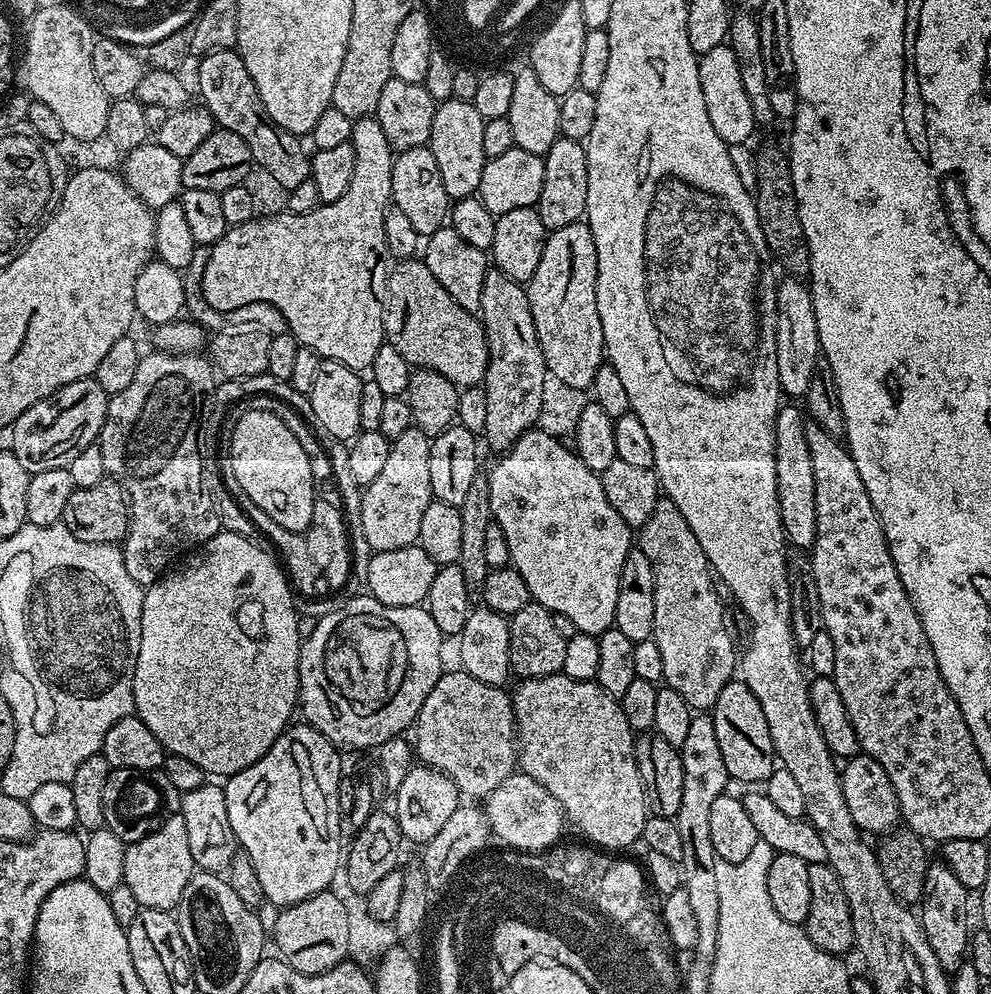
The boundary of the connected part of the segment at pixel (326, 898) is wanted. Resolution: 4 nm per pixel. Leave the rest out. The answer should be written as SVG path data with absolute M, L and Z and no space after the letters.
M329 890L314 894L310 898L306 898L297 904L289 904L281 907L280 912L273 922L272 928L270 924L270 936L276 939L276 948L279 959L285 960L294 970L298 970L307 976L317 976L326 970L330 970L334 966L345 963L348 956L349 945L349 919L346 914L346 906L343 899Z

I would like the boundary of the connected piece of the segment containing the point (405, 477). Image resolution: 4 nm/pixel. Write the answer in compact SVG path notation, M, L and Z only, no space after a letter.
M417 426L390 443L390 454L378 478L363 489L360 498L362 534L370 542L373 552L402 550L402 546L416 543L422 514L434 499L430 486L430 446L432 441Z

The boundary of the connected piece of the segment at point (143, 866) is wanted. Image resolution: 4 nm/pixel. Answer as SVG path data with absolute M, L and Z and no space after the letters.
M168 814L160 825L149 830L142 842L127 845L123 883L130 886L141 908L153 908L163 912L175 909L182 898L182 890L194 875L196 863L190 858L190 845L186 838L186 822L179 814Z

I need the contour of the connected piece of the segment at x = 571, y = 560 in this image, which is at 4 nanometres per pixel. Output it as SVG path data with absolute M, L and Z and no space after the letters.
M541 430L527 432L522 434L522 438L512 444L511 448L497 460L500 461L493 466L492 472L487 473L490 510L492 511L493 521L502 530L502 534L506 534L506 546L510 546L511 567L516 568L518 574L522 574L522 582L526 582L528 595L535 603L547 608L551 613L566 614L566 618L570 618L570 622L574 622L577 632L585 632L591 636L599 637L601 632L613 627L616 623L618 582L622 578L622 562L626 562L626 554L633 551L634 548L633 529L629 528L626 522L622 522L618 510L614 510L614 506L610 506L610 502L606 502L606 490L602 490L599 475L592 472L590 466L586 466L586 462L582 462L582 458L575 452L566 450L561 437L551 436Z

